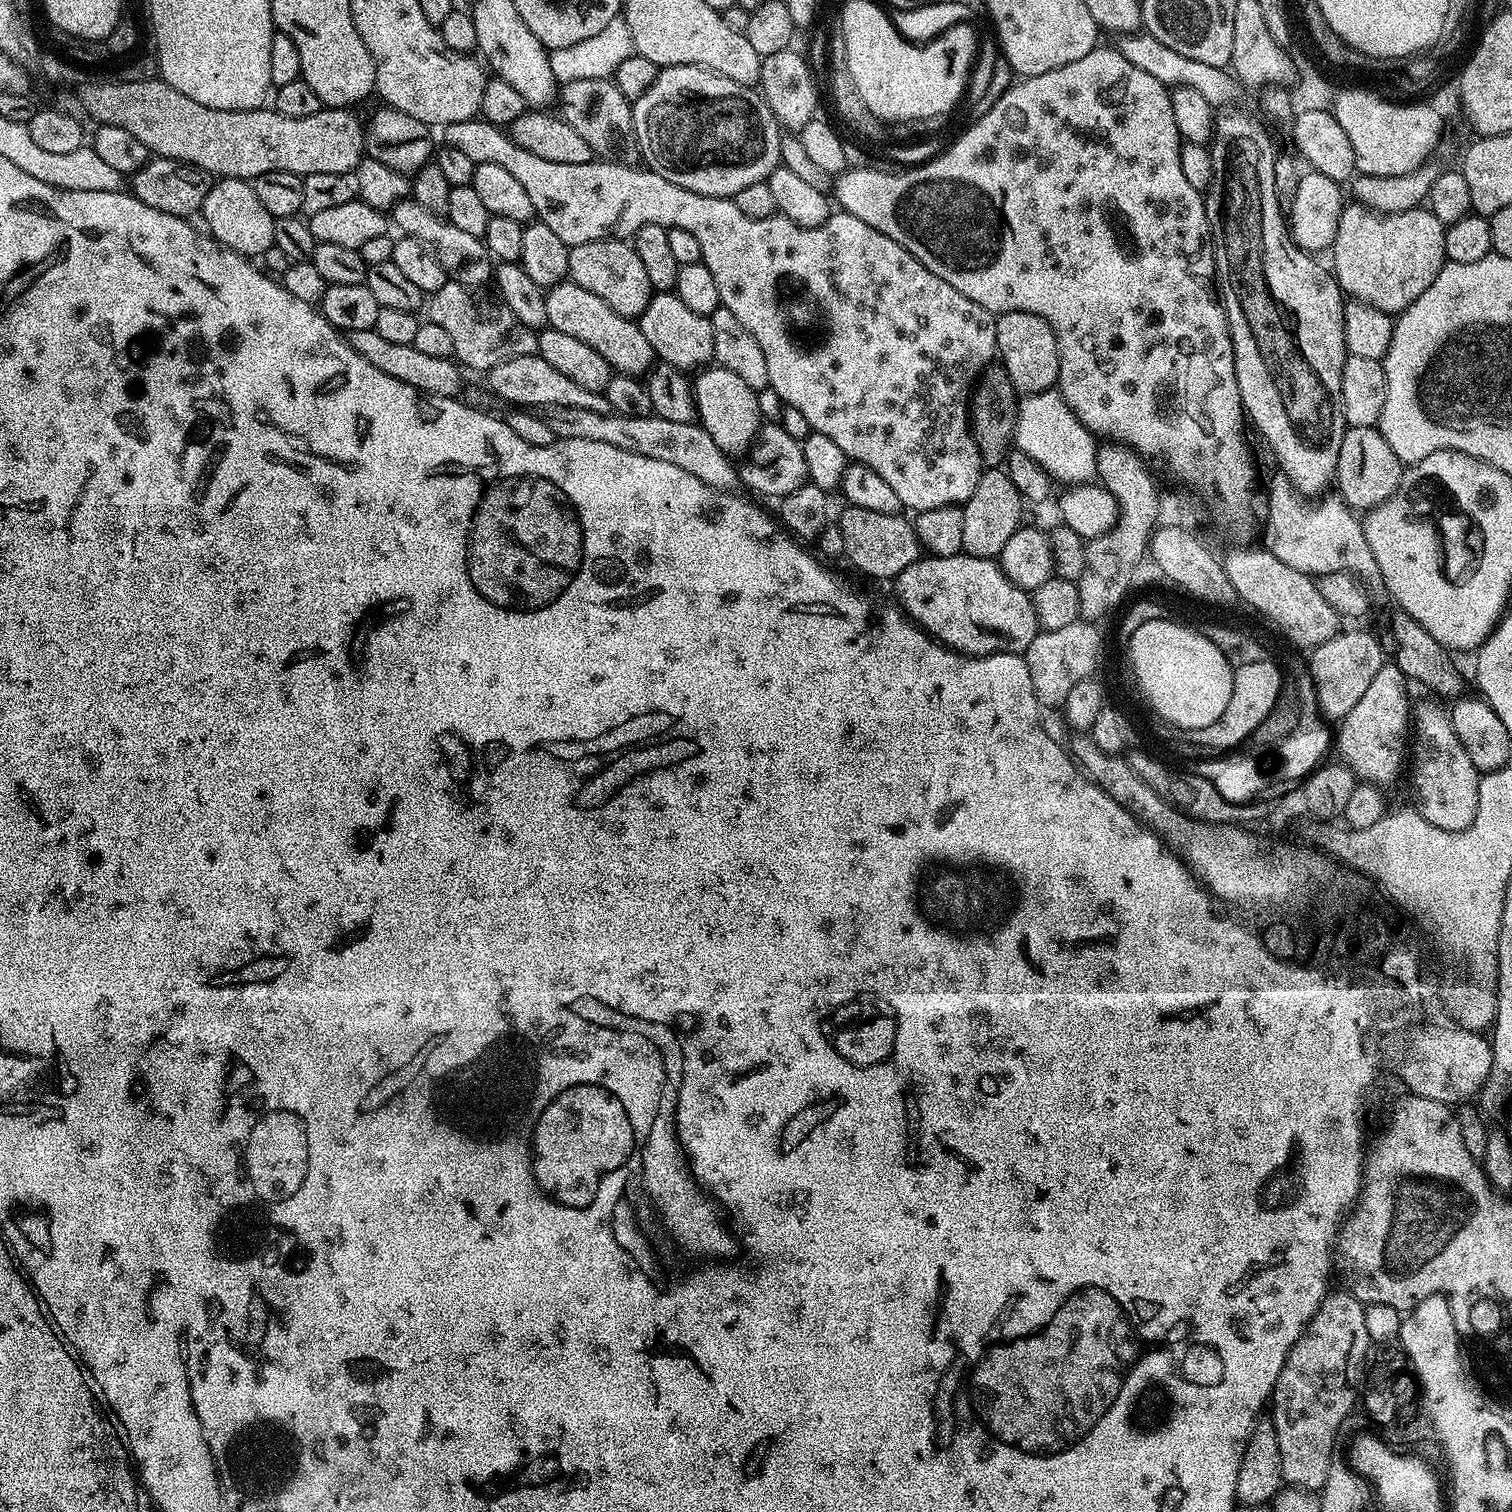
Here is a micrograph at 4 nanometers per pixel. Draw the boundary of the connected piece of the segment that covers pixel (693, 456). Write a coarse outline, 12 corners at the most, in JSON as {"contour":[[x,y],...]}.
{"contour":[[549,404],[561,440],[590,438],[732,490],[739,473],[698,422]]}

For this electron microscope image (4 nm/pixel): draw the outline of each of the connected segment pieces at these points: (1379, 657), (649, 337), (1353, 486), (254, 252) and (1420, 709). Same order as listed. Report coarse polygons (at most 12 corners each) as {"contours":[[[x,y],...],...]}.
{"contours":[[[1370,633],[1311,649],[1316,708],[1350,714],[1386,663]],[[657,291],[638,317],[665,364],[696,370],[713,359],[711,319],[675,291]],[[1345,427],[1334,475],[1353,510],[1398,490],[1402,461],[1379,427]],[[217,179],[207,231],[249,258],[274,248],[274,218],[247,180]],[[1436,704],[1414,708],[1412,792],[1426,822],[1478,814],[1481,773]]]}

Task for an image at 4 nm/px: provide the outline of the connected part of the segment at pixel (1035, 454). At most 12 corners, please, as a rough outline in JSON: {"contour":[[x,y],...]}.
{"contour":[[1059,391],[1020,400],[1014,444],[1061,485],[1097,479],[1097,437]]}

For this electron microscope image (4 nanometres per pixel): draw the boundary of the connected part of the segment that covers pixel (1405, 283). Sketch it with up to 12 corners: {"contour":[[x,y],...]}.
{"contour":[[1345,203],[1341,292],[1389,314],[1444,269],[1443,224]]}

